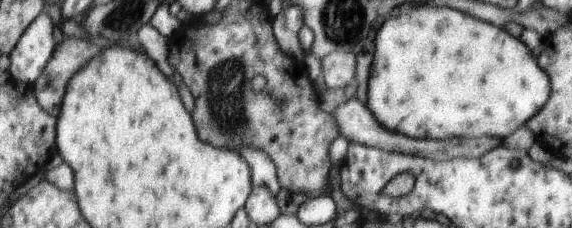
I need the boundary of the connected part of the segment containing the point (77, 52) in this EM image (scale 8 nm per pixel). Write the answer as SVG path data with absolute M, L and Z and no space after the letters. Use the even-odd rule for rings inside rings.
M65 35L65 40L58 44L55 56L45 68L43 76L34 83L39 103L47 112L57 117L61 116L63 100L71 78L75 78L75 74L81 72L103 50L103 47L93 42Z

